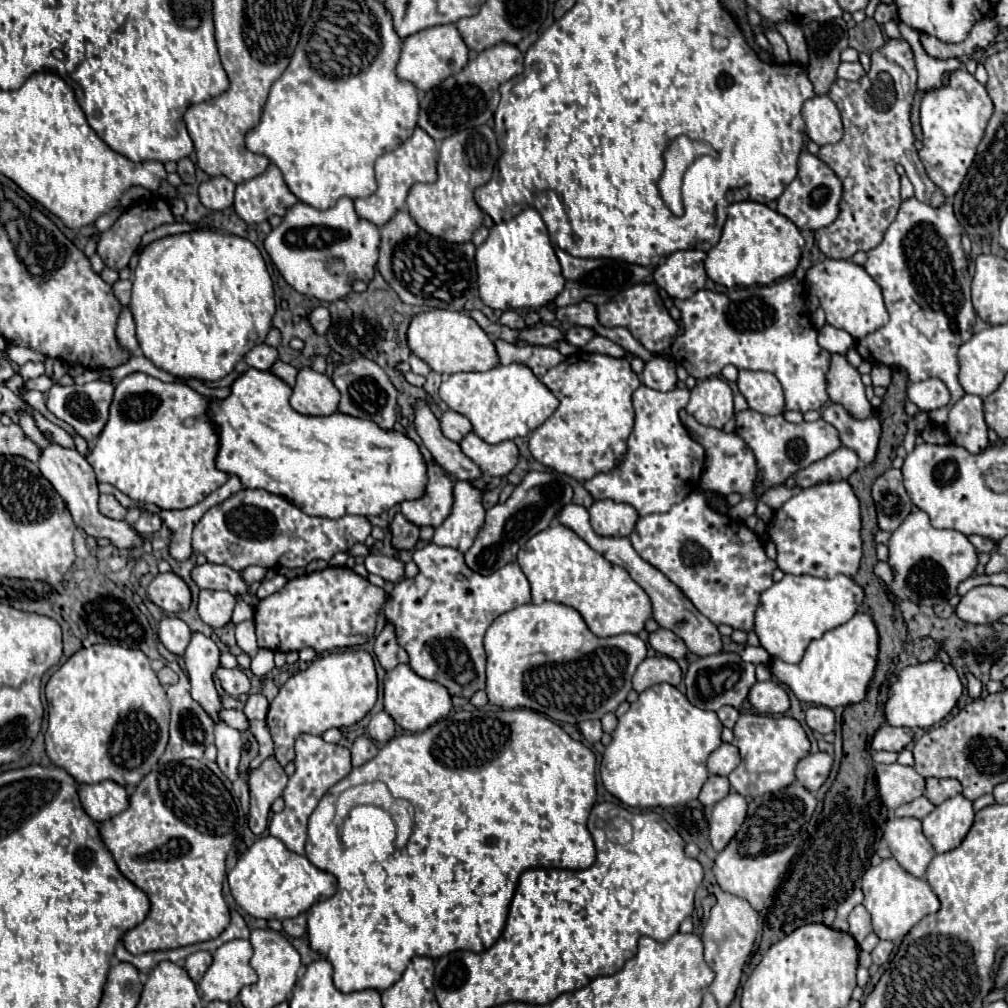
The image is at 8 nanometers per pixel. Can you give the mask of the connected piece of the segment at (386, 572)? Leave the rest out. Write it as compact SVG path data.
M367 554L365 568L367 572L381 576L385 581L397 582L403 576L403 562L383 554Z

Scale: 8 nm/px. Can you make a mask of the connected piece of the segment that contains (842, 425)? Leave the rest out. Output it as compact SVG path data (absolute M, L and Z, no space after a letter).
M831 404L823 410L821 418L837 428L841 444L857 452L861 462L867 462L867 464L873 462L879 434L881 434L881 426L875 416L865 420L853 418L840 404Z

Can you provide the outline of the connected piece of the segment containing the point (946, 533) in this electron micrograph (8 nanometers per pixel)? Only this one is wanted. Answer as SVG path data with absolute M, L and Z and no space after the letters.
M913 510L889 540L889 566L895 572L891 590L897 598L907 598L921 606L935 606L951 598L957 584L973 574L977 550L965 534L957 530L937 530L923 510Z

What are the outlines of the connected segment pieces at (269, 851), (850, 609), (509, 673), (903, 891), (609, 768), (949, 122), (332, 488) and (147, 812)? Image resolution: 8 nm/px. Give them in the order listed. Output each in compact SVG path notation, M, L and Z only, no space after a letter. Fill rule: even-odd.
M275 836L259 838L229 872L229 886L235 902L255 918L293 918L307 912L315 902L327 900L337 892L337 880L333 874L315 868L305 856L299 856L285 848Z
M785 574L783 580L775 582L771 588L767 588L761 594L761 606L757 610L753 630L755 630L761 646L769 652L771 658L781 658L783 662L799 664L807 644L811 640L815 640L815 638L821 638L827 630L833 630L833 628L843 626L845 622L849 622L855 616L861 602L863 602L863 588L857 586L845 574L837 574L835 578L829 578L829 580L815 578L815 576L791 576L791 574Z
M543 602L523 604L501 614L485 634L487 652L487 696L489 704L499 708L529 708L555 722L579 724L583 720L599 720L607 712L615 712L631 692L631 676L647 658L647 644L635 634L619 634L609 638L595 636L583 616L565 604Z
M895 858L883 860L879 866L871 866L863 874L863 906L871 914L873 920L873 932L881 940L899 940L903 938L919 920L923 920L927 914L935 914L939 910L939 898L931 890L929 882L923 878L911 876L907 870L903 870Z
M655 684L639 694L637 702L619 718L613 740L601 758L601 780L609 794L625 806L671 808L695 800L707 780L705 762L721 746L721 730L715 712L693 706L671 684Z
M965 68L953 70L945 86L927 90L921 100L921 128L923 148L919 158L923 160L929 178L943 190L951 200L959 190L973 158L977 144L983 138L985 126L993 114L993 102L983 84L979 84Z
M249 368L231 384L227 398L211 398L207 406L209 422L219 436L219 450L215 458L217 470L239 476L243 488L267 490L293 502L309 516L341 518L347 514L377 516L391 506L419 498L425 490L425 462L417 444L407 434L395 430L381 430L371 420L361 420L335 412L325 418L303 416L289 404L289 386L271 372Z
M175 760L169 764L161 764L157 770L149 772L141 784L131 792L131 804L125 812L117 814L115 818L107 820L101 824L101 838L105 842L105 846L109 848L109 852L113 854L121 874L133 882L137 888L141 888L149 900L151 900L151 910L147 914L147 918L137 926L131 928L125 936L123 936L123 944L131 954L145 954L145 952L155 952L155 950L173 950L173 948L181 948L181 946L189 946L189 944L197 944L197 942L205 942L211 938L217 938L229 924L229 906L223 898L221 892L221 884L223 884L223 868L225 868L225 860L227 854L233 846L233 840L237 836L237 806L233 808L233 796L229 794L229 790L223 786L223 782L199 760Z

